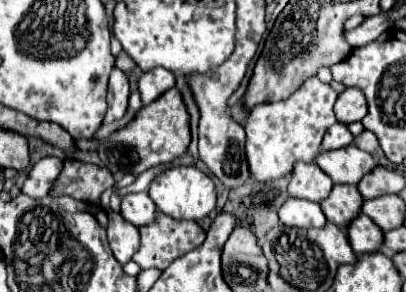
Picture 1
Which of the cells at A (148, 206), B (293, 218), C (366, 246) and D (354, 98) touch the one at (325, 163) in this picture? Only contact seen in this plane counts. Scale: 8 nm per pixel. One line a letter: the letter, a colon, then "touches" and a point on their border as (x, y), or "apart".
A: apart
B: apart
C: apart
D: apart

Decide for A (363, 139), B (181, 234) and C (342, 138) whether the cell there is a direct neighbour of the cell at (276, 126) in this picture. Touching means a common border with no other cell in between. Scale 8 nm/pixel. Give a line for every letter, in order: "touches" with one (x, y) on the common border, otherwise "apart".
A: apart
B: apart
C: touches (324, 134)

